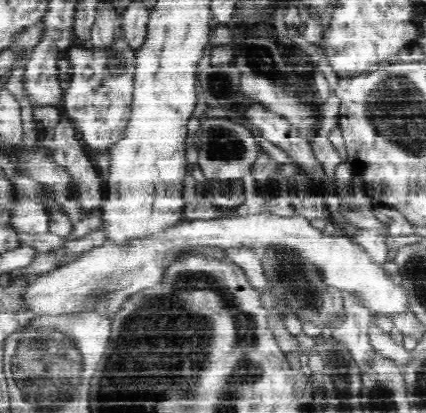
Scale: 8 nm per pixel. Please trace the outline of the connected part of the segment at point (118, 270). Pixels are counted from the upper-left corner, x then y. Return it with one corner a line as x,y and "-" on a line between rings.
250,213
220,216
218,219
194,219
188,221
179,221
172,225
166,225
164,229
152,231
152,233
142,233
142,235
134,235
128,237
124,241
106,240
98,247
92,247
86,251
82,251
72,259
66,262
66,265
60,265
38,273
34,276
28,276
22,294
19,294
19,301
23,311
32,313
34,316
62,316
62,315
82,315
82,313
98,313
101,317
109,317
111,319
116,313
120,312
125,303
134,294
142,292
146,289
152,289
157,286
164,277
169,265
183,255
188,255
190,249
195,246
213,246
223,249
231,248
249,248
251,250
256,247
258,250
262,247
279,246
282,249
298,252
308,258
310,263
315,263
323,278
328,283
340,287
340,290
356,292
360,294
360,298
364,300
364,304
370,308
372,314
382,314
386,317
390,315
408,310
408,298
404,287
397,286
392,282
389,271
384,271
380,265
372,261
372,258
358,248
353,238
347,235
329,236
318,232
314,229
302,215
292,215
292,217
281,216
278,214
266,215
266,213

